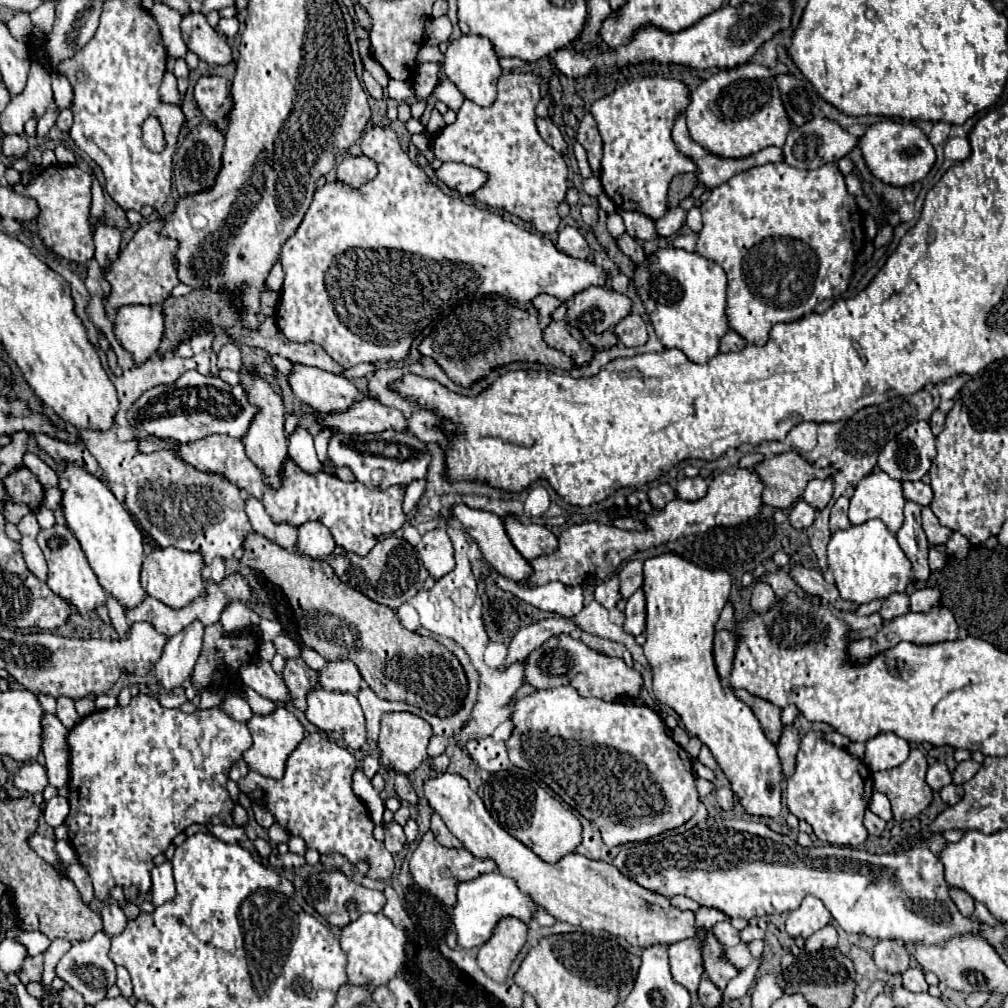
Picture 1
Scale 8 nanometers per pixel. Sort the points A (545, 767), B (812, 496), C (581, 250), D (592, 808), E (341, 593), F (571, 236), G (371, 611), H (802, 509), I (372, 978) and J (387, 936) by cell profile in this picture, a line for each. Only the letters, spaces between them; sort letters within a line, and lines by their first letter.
A D
B
C F
E G
H
I J

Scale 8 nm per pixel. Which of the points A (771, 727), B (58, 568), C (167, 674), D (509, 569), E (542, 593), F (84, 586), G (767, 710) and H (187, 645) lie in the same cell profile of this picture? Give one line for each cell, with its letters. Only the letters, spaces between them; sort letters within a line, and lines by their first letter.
A G
B F
C H
D
E

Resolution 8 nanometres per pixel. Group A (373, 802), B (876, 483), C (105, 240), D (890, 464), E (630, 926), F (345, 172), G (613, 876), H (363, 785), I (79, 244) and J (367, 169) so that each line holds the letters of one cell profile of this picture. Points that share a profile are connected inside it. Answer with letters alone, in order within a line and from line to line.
A H
B
C
D
E G
F J
I

